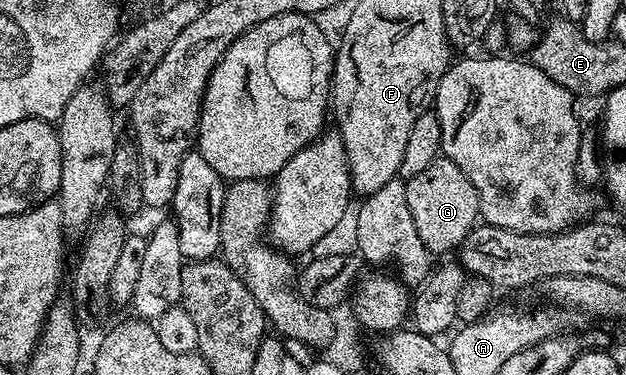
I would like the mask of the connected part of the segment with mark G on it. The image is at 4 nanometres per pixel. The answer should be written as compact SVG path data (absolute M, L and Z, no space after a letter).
M444 155L420 170L411 180L405 181L406 193L408 194L408 210L412 210L412 222L416 222L416 230L420 234L420 242L431 254L438 252L450 252L461 248L466 236L479 223L480 213L478 210L478 195L476 186L452 162Z

